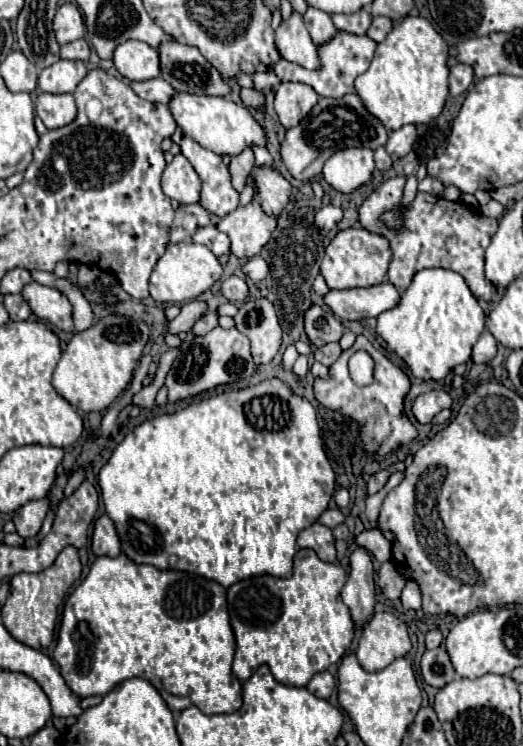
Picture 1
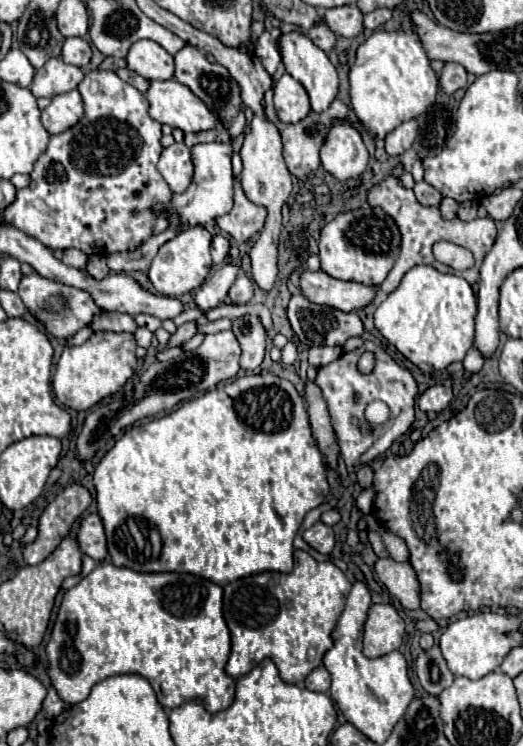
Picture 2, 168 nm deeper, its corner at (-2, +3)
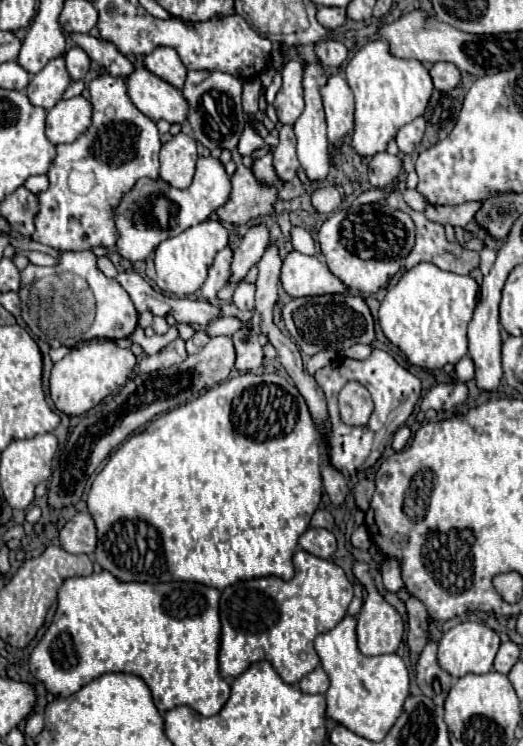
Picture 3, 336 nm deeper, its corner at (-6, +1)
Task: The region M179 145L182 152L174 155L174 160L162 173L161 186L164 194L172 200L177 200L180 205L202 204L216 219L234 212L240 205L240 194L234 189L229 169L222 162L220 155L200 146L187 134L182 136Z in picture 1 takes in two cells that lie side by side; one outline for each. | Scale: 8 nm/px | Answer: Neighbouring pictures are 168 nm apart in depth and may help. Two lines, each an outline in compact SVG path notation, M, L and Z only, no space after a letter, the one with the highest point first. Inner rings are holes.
M184 134L180 140L181 153L200 176L202 189L199 204L218 219L234 212L240 205L240 194L230 181L230 172L219 154L216 154L196 140Z
M182 153L174 155L173 159L162 173L162 191L180 205L199 203L202 189L200 176Z

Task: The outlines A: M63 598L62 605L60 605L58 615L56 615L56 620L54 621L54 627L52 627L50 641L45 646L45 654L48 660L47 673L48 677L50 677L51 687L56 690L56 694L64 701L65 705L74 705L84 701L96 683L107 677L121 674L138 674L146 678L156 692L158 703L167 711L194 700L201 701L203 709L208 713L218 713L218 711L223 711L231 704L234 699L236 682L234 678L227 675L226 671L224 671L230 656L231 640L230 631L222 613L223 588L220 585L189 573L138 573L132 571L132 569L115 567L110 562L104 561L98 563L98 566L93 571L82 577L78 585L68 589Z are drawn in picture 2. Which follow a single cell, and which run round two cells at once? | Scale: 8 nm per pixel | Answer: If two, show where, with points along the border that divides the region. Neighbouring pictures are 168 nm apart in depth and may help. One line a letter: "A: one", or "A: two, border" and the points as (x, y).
A: one

